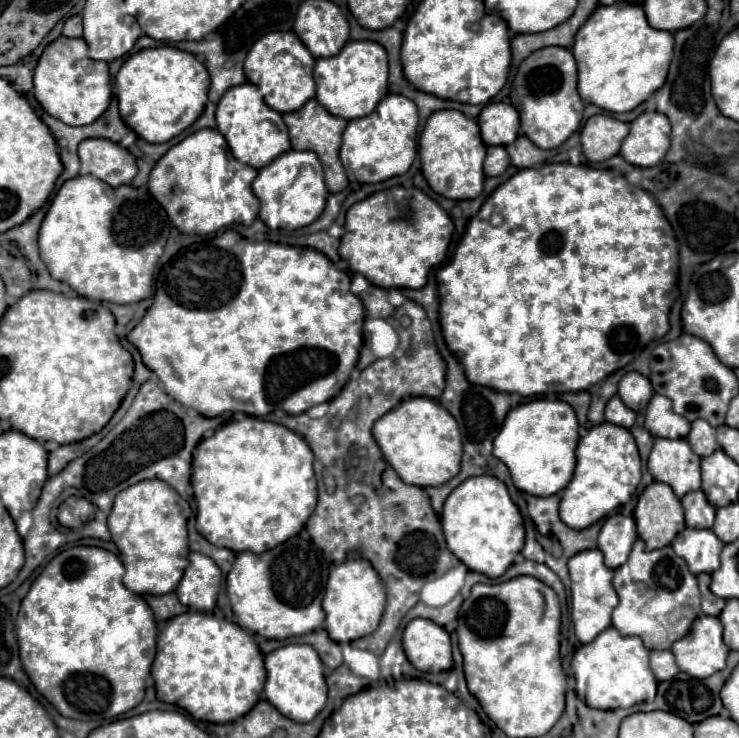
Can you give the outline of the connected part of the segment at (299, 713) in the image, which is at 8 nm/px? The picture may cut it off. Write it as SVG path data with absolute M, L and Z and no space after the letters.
M286 644L266 654L266 684L264 696L270 704L278 708L286 718L294 722L310 722L324 706L326 706L326 682L324 682L324 666L318 660L318 654L310 644Z

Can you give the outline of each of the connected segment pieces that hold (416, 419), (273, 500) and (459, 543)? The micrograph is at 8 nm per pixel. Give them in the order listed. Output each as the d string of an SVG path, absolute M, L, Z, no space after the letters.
M414 396L402 400L396 408L374 422L372 434L386 462L406 484L414 484L420 488L442 486L460 470L462 440L458 422L434 398Z
M244 416L204 438L192 456L198 506L196 530L232 552L264 552L296 536L316 506L314 456L306 440L286 426Z
M472 476L454 488L444 502L440 520L450 552L470 570L486 574L488 578L502 576L524 546L520 510L512 502L506 484L494 476Z

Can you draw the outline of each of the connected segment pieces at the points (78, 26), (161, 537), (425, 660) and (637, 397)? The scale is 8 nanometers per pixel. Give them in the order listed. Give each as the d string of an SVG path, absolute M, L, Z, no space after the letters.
M70 16L64 24L62 34L68 36L68 38L80 38L82 36L82 18L80 16Z
M142 480L122 490L108 516L108 528L124 564L122 584L136 594L168 594L176 590L188 566L189 504L162 480Z
M414 618L406 624L402 644L408 660L422 672L442 672L452 668L450 634L432 620Z
M628 372L618 384L618 396L634 412L644 412L652 394L654 390L650 380L640 372Z

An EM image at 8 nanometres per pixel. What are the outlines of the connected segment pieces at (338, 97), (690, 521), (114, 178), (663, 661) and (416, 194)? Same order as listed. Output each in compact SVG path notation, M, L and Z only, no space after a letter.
M352 40L352 42L346 42L344 48L342 48L342 52L338 56L318 58L316 60L314 78L316 78L316 100L330 114L342 116L344 120L368 116L370 112L374 112L378 100L382 100L382 96L386 96L386 92L388 92L388 58L386 58L386 50L378 42L370 42L370 40Z
M702 490L688 492L682 498L682 506L684 506L684 516L686 516L686 526L690 526L690 528L712 528L716 508L706 500Z
M82 140L78 148L82 172L88 172L108 186L130 184L136 176L136 158L112 140Z
M652 650L650 668L658 680L670 680L678 674L678 664L670 650Z
M394 186L350 206L350 210L346 212L346 226L339 252L342 258L350 262L352 272L366 276L372 284L380 288L422 288L428 280L430 268L434 268L446 258L452 232L454 224L450 216L420 188Z

